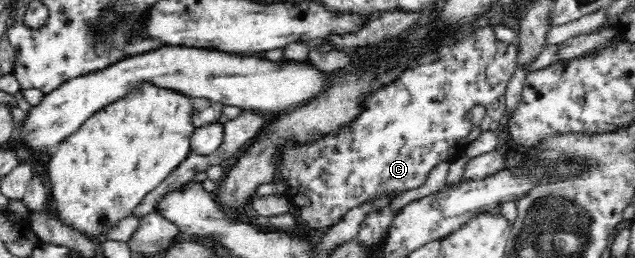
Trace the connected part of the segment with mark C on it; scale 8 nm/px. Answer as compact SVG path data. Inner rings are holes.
M494 26L478 27L457 38L436 60L418 62L400 72L396 80L368 99L368 110L350 128L344 128L336 136L324 136L307 147L292 147L287 151L284 172L280 172L278 180L285 181L285 196L294 204L294 216L300 225L306 229L326 230L338 224L348 211L372 199L390 199L401 192L420 188L437 164L450 164L464 154L468 145L466 136L473 128L470 111L477 105L486 108L479 129L498 129L500 120L508 116L505 94L516 70L516 47L516 42L500 40Z

